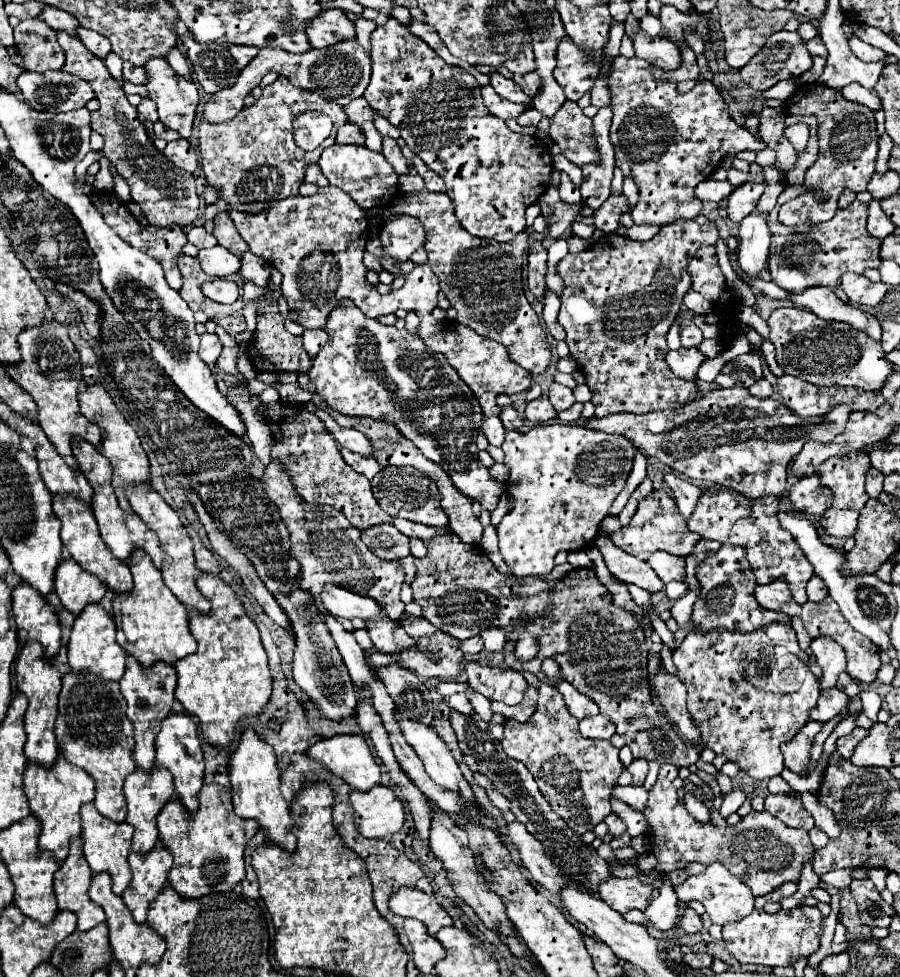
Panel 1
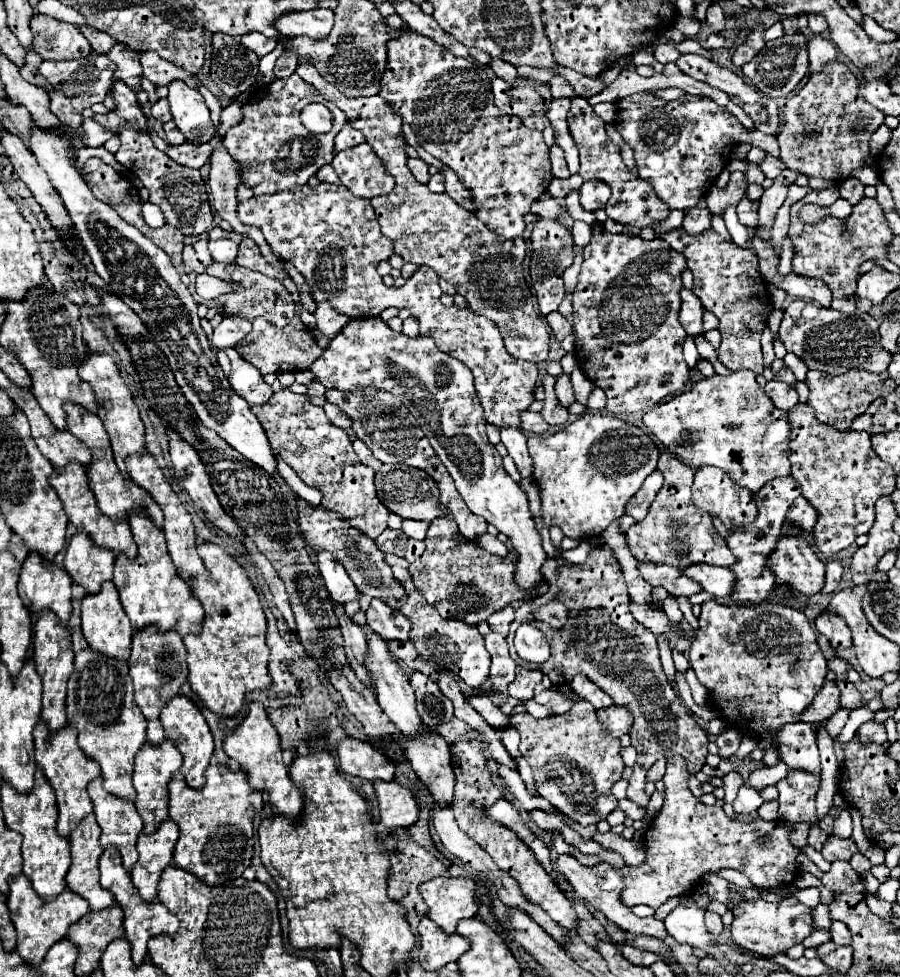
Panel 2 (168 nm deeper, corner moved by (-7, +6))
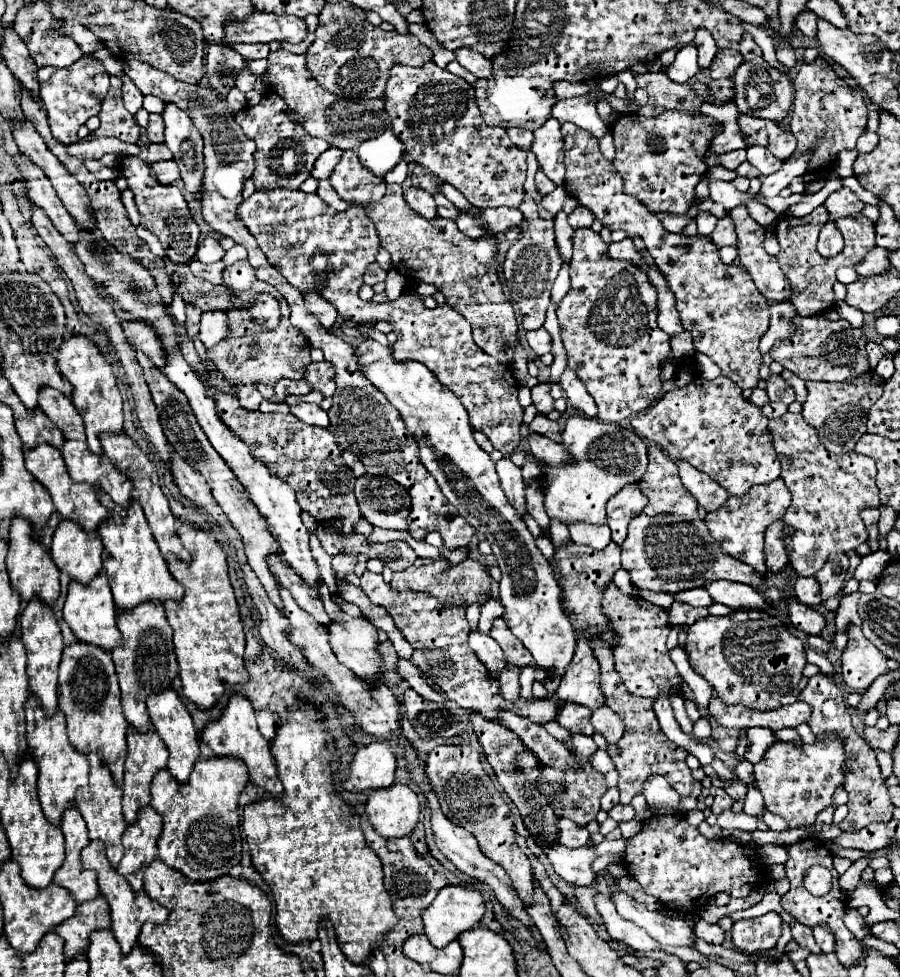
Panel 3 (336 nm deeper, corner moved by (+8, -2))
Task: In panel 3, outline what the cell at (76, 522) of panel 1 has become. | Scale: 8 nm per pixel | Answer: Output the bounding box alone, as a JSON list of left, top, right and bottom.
[22,439,108,533]

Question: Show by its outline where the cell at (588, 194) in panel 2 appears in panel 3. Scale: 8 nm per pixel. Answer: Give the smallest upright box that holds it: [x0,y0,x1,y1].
[568,207,594,229]

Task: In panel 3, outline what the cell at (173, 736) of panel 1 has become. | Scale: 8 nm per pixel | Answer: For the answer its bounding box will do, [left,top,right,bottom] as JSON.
[148,689,200,783]

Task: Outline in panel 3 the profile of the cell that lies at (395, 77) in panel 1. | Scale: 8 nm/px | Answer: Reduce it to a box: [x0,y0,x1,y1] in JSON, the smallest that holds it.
[386,63,526,207]

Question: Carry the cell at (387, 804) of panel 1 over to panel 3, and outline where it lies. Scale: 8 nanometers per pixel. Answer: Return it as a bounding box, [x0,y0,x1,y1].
[366,783,420,839]

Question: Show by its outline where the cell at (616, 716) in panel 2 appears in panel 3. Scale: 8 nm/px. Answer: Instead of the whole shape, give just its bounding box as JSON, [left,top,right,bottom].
[592,707,624,743]

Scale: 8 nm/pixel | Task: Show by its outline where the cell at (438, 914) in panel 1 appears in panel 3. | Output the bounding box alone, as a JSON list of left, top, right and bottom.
[422,885,486,949]

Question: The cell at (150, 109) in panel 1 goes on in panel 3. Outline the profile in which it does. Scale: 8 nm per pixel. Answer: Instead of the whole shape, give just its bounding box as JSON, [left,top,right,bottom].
[148,115,164,143]

